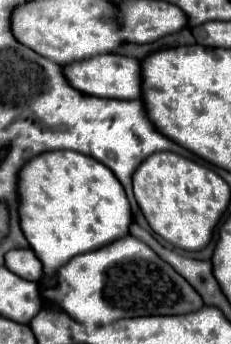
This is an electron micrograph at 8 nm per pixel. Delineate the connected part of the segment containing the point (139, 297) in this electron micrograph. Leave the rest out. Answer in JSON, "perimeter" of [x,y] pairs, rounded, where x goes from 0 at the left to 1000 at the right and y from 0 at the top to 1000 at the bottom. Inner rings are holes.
{"perimeter":[[[576,683],[524,689],[446,724],[316,747],[238,788],[229,828],[221,799],[186,799],[169,846],[195,875],[247,881],[359,945],[455,945],[532,922],[610,916],[792,916],[879,892],[861,852],[654,718]]]}

